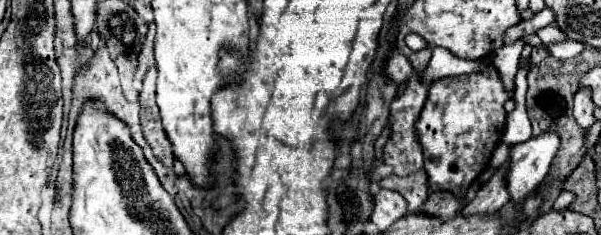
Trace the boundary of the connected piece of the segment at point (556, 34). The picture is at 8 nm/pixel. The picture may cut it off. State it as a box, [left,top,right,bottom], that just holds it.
[536,23,566,43]

